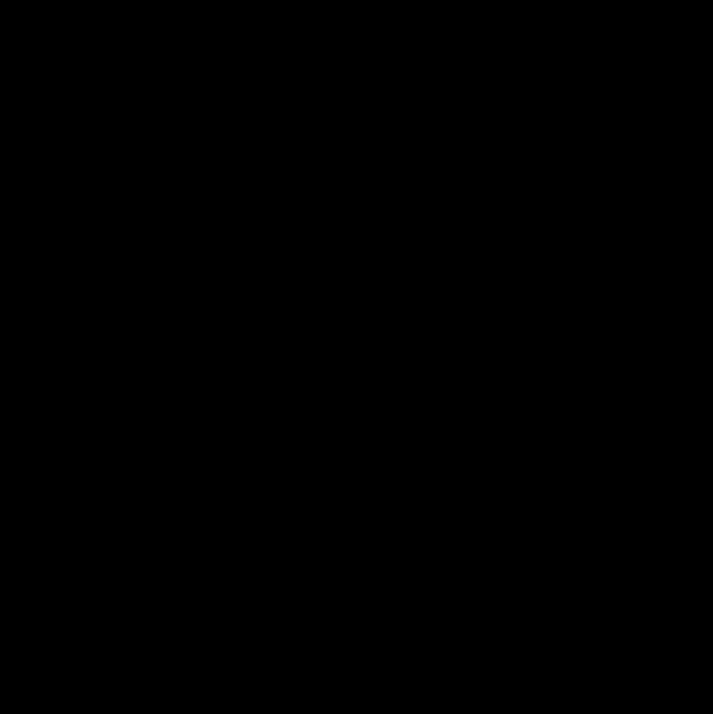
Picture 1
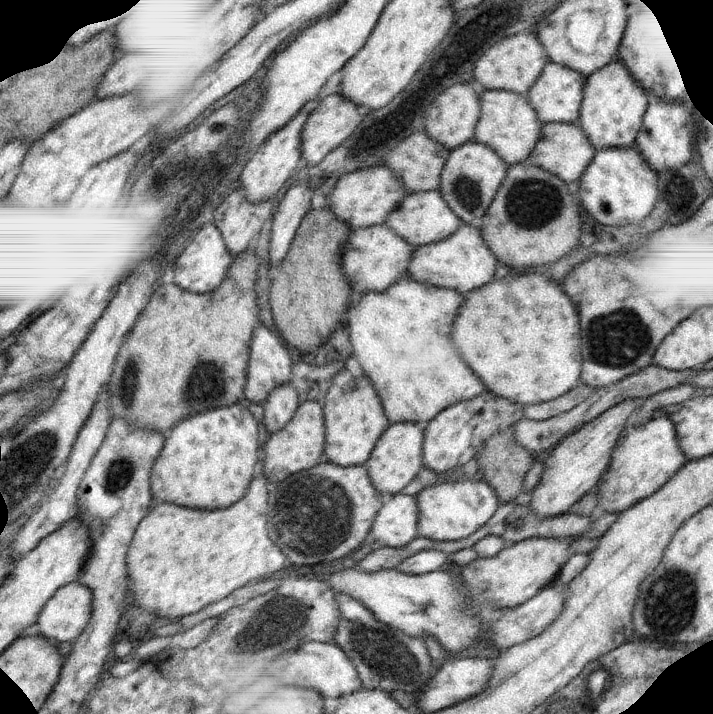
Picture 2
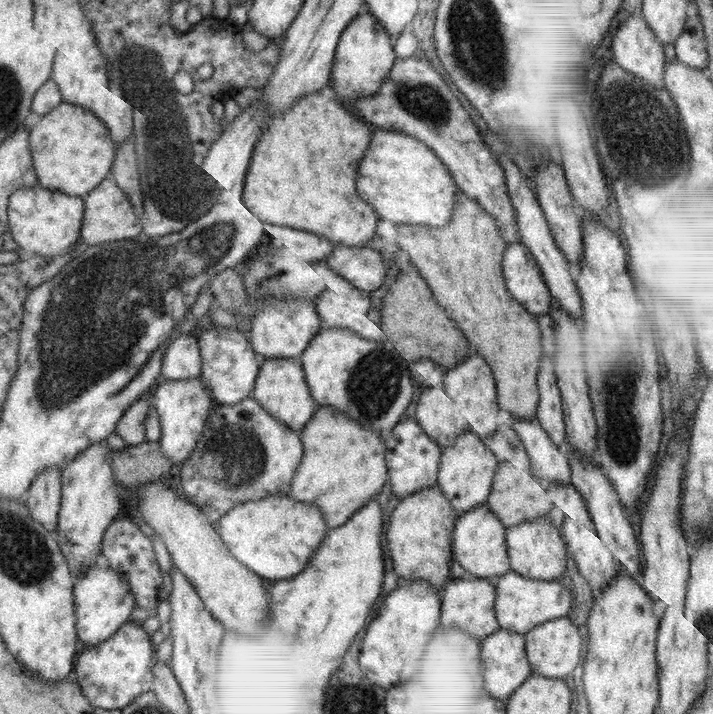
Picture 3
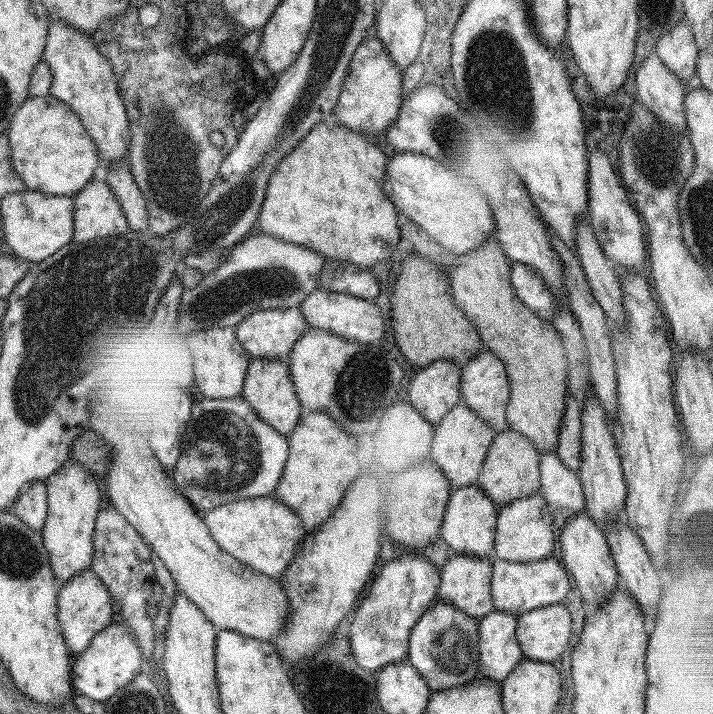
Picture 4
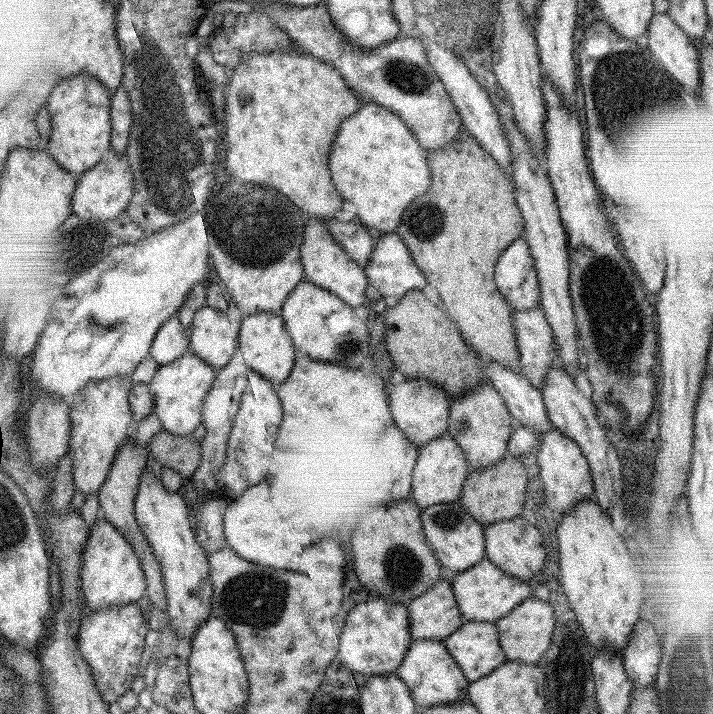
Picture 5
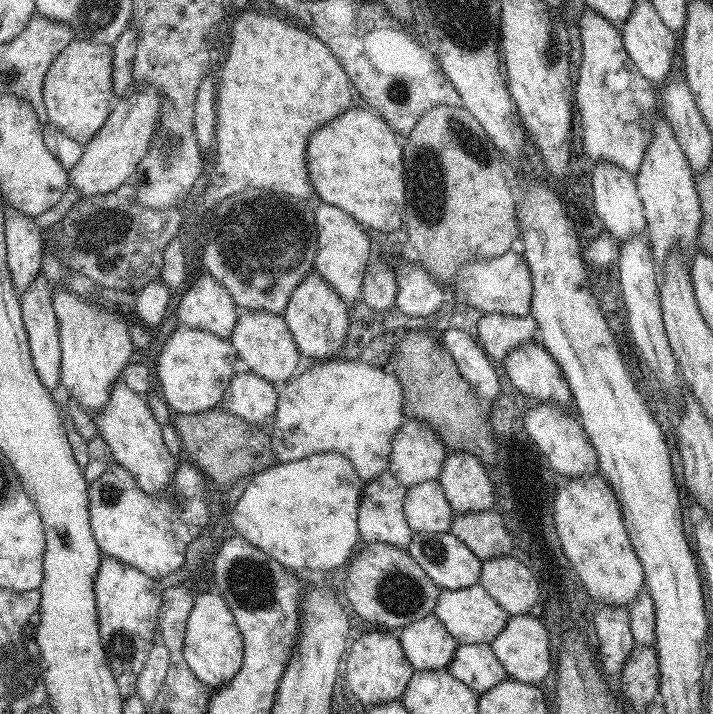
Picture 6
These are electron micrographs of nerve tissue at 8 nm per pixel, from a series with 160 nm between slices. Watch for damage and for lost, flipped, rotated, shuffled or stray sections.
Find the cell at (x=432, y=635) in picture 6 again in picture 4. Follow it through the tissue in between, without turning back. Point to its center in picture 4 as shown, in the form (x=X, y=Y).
(x=465, y=583)

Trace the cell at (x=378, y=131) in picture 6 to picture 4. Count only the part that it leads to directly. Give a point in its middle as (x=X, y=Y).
(x=450, y=209)

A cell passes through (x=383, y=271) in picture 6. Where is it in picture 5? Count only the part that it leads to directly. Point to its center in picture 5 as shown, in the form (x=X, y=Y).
(x=357, y=245)

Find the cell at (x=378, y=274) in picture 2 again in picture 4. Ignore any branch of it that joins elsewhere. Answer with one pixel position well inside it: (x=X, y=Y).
(x=435, y=389)

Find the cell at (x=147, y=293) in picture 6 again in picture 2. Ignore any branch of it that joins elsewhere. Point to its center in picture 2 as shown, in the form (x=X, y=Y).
(x=426, y=562)

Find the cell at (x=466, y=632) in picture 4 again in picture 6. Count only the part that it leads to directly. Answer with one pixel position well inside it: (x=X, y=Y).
(x=445, y=711)

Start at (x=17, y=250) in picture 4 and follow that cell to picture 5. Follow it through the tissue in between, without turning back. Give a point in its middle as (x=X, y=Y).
(x=34, y=197)

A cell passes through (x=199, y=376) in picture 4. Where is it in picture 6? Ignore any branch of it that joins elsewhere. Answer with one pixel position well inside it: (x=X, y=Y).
(x=205, y=306)

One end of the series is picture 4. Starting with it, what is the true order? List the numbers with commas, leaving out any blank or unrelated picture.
4, 3, 5, 2, 6

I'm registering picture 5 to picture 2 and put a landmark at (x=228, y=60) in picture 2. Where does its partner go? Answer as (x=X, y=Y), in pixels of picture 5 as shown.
(x=676, y=400)

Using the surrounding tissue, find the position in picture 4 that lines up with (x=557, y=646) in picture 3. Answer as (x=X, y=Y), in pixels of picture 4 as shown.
(x=545, y=635)

